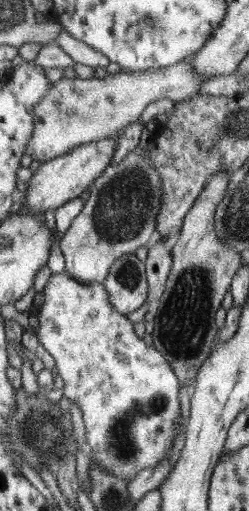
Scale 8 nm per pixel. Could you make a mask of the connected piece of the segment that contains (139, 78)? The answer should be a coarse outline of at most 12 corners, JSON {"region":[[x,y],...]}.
{"region":[[166,68],[61,78],[35,104],[27,155],[46,162],[113,137],[149,103],[196,95]]}

